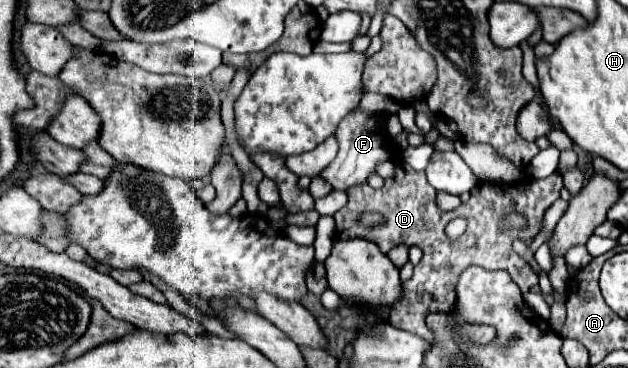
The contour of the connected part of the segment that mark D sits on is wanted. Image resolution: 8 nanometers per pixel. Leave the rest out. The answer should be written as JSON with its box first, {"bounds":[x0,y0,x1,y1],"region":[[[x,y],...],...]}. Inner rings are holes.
{"bounds":[336,163,562,341],"region":[[[398,163],[394,177],[386,179],[382,189],[372,189],[370,185],[356,185],[348,189],[348,203],[344,209],[340,209],[336,219],[336,231],[344,239],[362,237],[380,247],[382,253],[387,254],[392,247],[406,243],[406,245],[418,245],[424,255],[420,263],[414,267],[412,279],[402,283],[402,297],[394,303],[390,313],[390,323],[398,329],[410,331],[420,335],[422,339],[430,341],[432,333],[428,331],[424,319],[428,313],[448,313],[454,307],[456,297],[456,281],[458,275],[470,267],[480,265],[486,269],[504,269],[510,273],[510,277],[518,283],[518,287],[526,293],[534,283],[538,283],[538,275],[532,271],[528,261],[524,261],[518,253],[512,249],[512,239],[526,239],[536,237],[538,225],[542,221],[544,211],[560,197],[562,189],[562,177],[550,175],[546,179],[528,181],[524,185],[516,183],[483,182],[471,191],[470,201],[461,204],[453,211],[442,211],[434,199],[434,187],[430,187],[424,171],[414,171],[408,163]],[[364,213],[380,213],[384,217],[384,223],[380,227],[362,227],[360,219]],[[510,213],[524,215],[528,225],[524,229],[514,229],[514,233],[502,233],[500,221]],[[458,216],[466,217],[468,229],[458,239],[450,239],[444,231],[444,227],[450,223],[450,219]]]}

